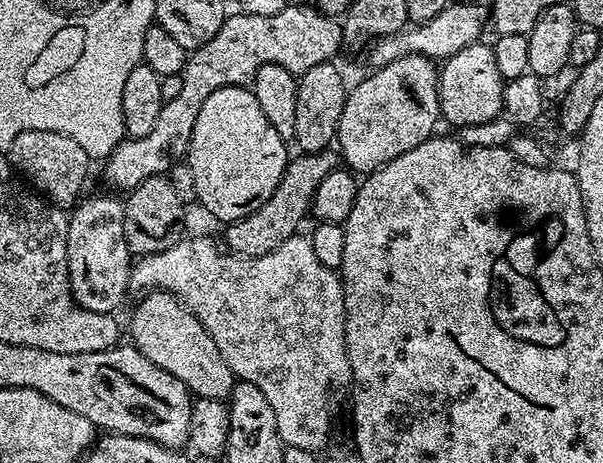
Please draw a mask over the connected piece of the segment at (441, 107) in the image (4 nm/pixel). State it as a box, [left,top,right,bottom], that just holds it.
[438,43,504,126]

